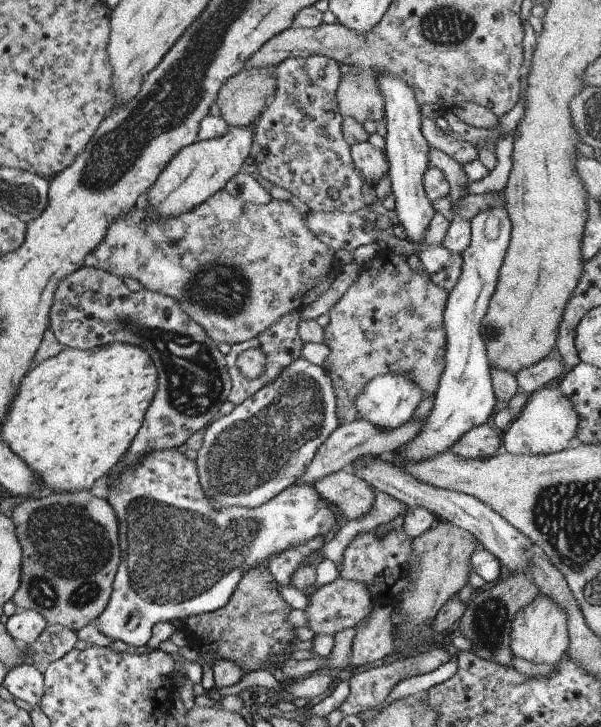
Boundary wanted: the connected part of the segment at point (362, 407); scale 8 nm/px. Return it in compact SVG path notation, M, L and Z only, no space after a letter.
M379 374L366 381L363 390L355 398L355 408L360 418L369 422L371 426L390 431L403 426L406 420L412 418L413 410L417 408L420 400L422 398L419 386L405 374Z

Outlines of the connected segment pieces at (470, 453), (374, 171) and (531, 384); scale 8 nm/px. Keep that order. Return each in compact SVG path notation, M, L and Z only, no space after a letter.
M482 424L467 430L450 451L465 460L484 459L499 448L501 440L502 437L496 429L489 428L489 424Z
M367 141L353 144L349 150L355 170L367 184L377 184L387 177L388 162L383 151L373 148Z
M554 355L543 358L541 362L533 364L533 366L527 366L527 368L521 368L517 372L516 385L519 392L528 395L541 388L543 384L549 382L549 380L555 380L553 378L561 377L567 368L561 364L560 360Z

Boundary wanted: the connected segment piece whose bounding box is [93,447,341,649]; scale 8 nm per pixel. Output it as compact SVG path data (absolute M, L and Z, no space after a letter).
M175 447L149 452L147 456L143 456L141 460L137 460L137 464L131 464L131 466L123 465L121 467L119 463L112 472L106 474L105 486L107 489L103 498L109 503L117 519L120 561L114 574L107 604L103 608L103 612L100 612L99 616L94 619L93 625L97 629L97 632L113 641L119 640L123 642L129 649L147 644L152 628L155 624L159 624L159 622L171 622L175 619L182 623L189 616L207 614L208 612L213 612L218 608L224 607L229 598L231 598L231 594L233 594L239 580L242 579L242 576L248 570L251 570L252 566L267 566L267 562L271 560L271 556L279 556L279 552L285 552L287 548L297 548L301 544L307 544L315 536L323 536L323 534L327 534L327 531L331 532L331 528L337 524L337 518L341 516L335 510L333 504L329 504L327 500L323 500L319 496L314 490L313 485L307 486L307 484L296 483L285 487L277 496L274 496L271 500L265 502L265 504L257 507L243 508L231 506L229 508L215 510L211 498L203 494L203 488L201 488L199 478L197 478L196 474L197 466L195 460L186 458L184 454L176 451Z

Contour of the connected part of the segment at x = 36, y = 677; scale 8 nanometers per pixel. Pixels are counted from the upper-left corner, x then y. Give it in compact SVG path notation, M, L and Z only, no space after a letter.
M17 665L9 668L2 680L5 690L13 698L37 706L43 696L43 678L41 669L31 665Z

